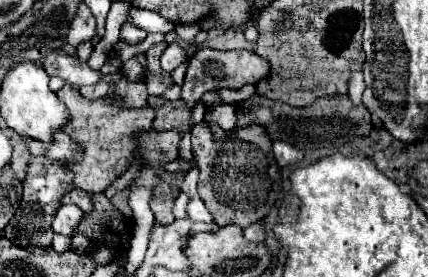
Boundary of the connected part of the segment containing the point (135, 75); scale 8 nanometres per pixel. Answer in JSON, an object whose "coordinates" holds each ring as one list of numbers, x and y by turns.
{"coordinates":[[132,56,128,62,124,62,122,70,124,70,124,74,126,74,130,80,134,80,134,82,142,82,142,74,144,74,144,70,142,70,142,64,140,64,140,60,138,60,136,56]]}

